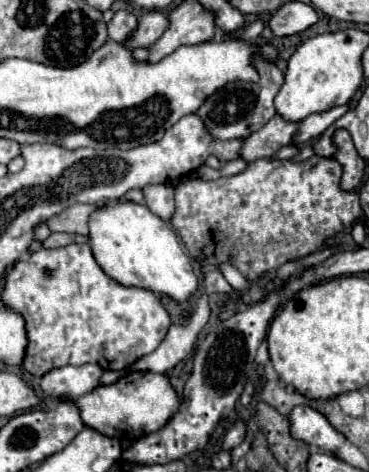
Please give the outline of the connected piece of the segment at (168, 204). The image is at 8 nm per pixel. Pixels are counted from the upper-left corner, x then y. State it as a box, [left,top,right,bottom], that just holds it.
[143,185,175,221]

